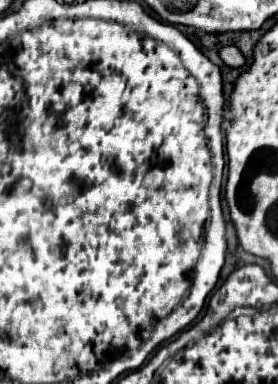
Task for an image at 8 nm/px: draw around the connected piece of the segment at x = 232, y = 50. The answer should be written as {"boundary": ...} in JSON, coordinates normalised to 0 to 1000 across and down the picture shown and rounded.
{"boundary":[[[795,120],[788,146],[831,177],[867,177],[881,167],[881,146],[860,135],[853,120]]]}

